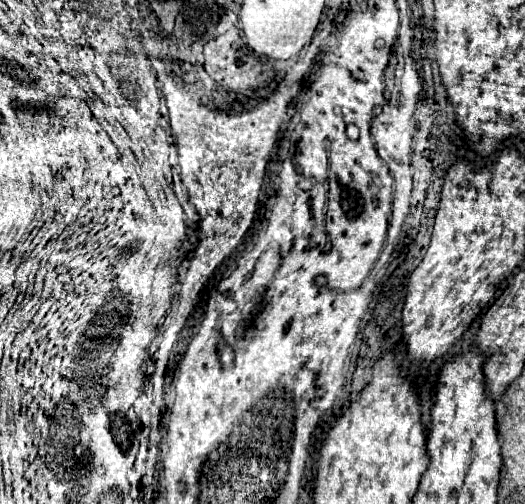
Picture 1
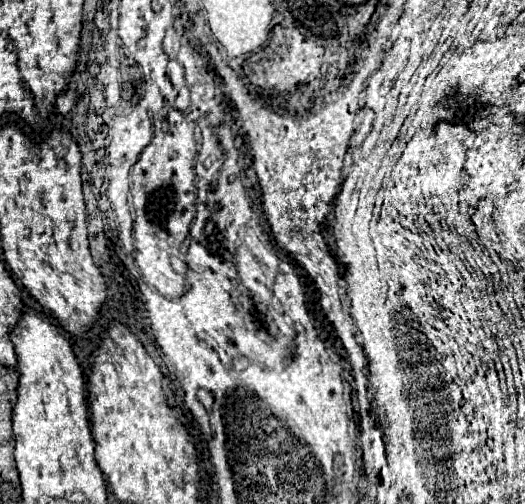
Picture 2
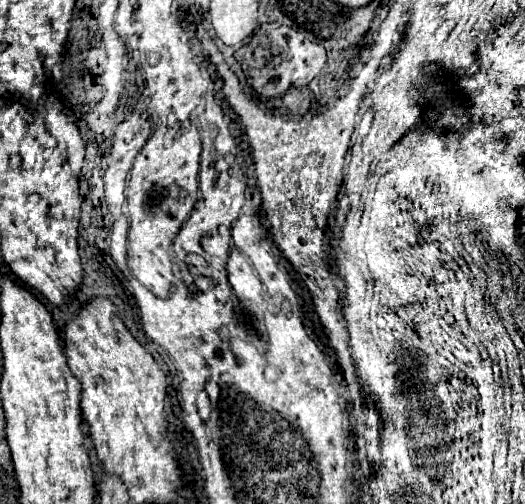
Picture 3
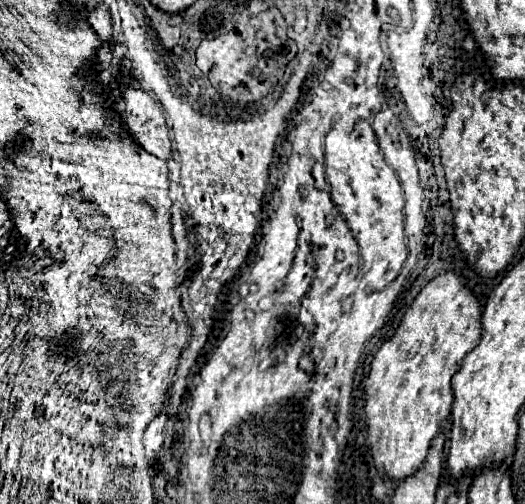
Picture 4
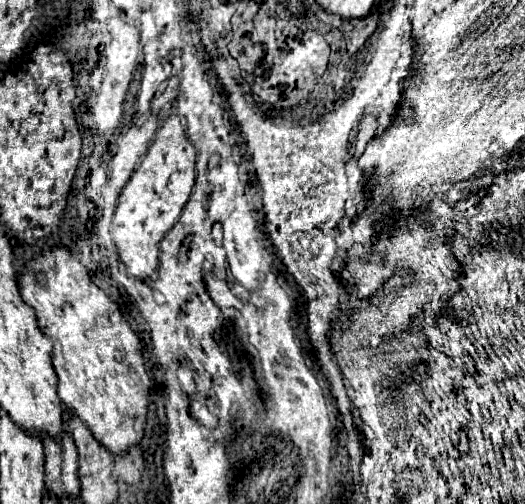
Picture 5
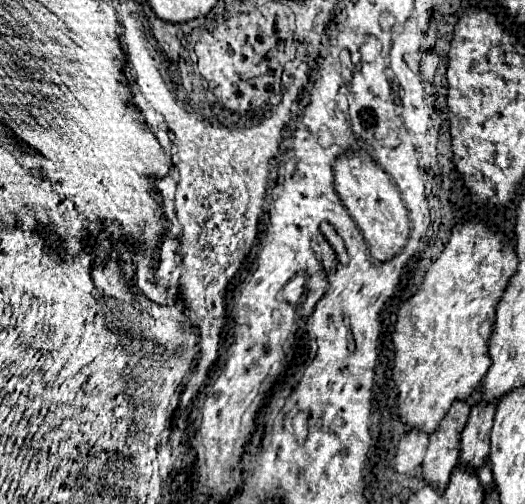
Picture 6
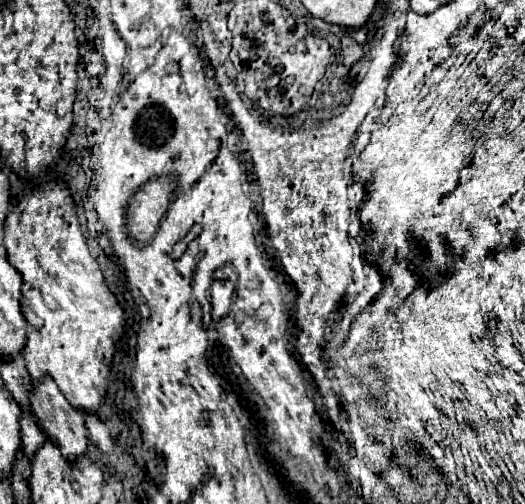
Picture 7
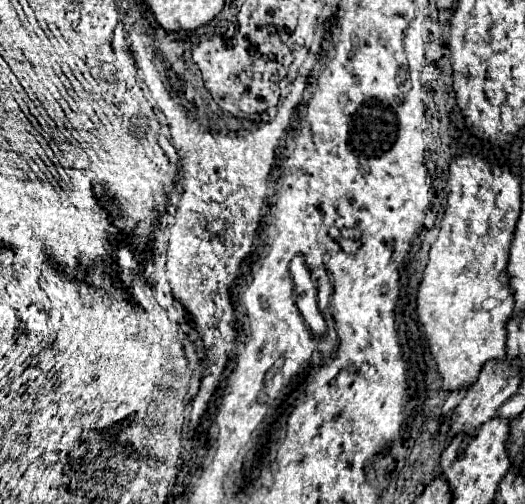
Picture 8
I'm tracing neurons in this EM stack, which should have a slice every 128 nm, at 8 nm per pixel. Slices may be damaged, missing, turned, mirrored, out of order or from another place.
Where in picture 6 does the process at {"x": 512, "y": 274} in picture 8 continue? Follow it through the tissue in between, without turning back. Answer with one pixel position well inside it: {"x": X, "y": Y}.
{"x": 521, "y": 342}

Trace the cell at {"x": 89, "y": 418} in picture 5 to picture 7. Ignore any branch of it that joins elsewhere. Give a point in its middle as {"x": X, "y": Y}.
{"x": 61, "y": 282}

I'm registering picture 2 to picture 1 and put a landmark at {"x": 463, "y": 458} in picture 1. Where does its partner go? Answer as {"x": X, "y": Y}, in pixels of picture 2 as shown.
{"x": 61, "y": 458}

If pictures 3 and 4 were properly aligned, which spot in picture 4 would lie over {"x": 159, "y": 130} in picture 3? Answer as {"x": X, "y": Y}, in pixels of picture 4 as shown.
{"x": 365, "y": 130}

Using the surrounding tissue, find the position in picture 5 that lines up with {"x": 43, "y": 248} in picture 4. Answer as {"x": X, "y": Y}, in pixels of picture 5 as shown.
{"x": 481, "y": 248}

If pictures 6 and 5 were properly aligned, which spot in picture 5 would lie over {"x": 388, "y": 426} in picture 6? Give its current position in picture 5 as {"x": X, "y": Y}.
{"x": 136, "y": 426}

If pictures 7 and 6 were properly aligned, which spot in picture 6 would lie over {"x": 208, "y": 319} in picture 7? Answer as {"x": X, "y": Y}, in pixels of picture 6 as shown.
{"x": 316, "y": 319}

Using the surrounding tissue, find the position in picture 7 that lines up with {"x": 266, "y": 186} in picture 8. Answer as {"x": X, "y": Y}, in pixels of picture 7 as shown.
{"x": 258, "y": 186}

